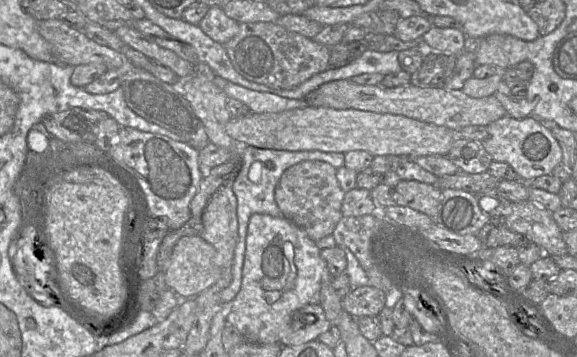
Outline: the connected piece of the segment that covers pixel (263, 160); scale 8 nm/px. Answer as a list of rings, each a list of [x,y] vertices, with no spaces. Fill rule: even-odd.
[[[240,145],[240,170],[233,181],[233,192],[237,198],[238,240],[233,257],[232,281],[230,285],[221,292],[222,303],[231,302],[240,291],[248,225],[251,216],[254,214],[266,214],[275,218],[284,218],[283,213],[275,202],[275,188],[285,170],[299,162],[307,160],[327,162],[335,169],[345,166],[344,154],[342,153],[280,151]]]

